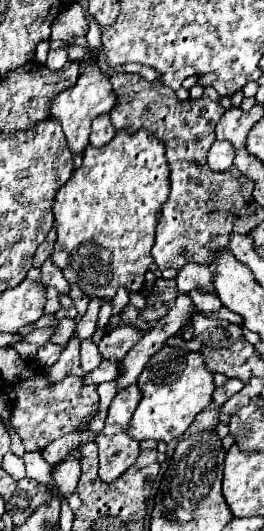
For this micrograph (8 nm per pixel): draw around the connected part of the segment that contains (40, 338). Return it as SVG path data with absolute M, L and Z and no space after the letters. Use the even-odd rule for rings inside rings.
M53 322L49 328L39 328L39 330L33 330L33 332L25 334L25 336L21 336L21 342L31 342L35 346L43 346L49 340L49 334L51 334L51 330L53 330L55 324L57 322Z

